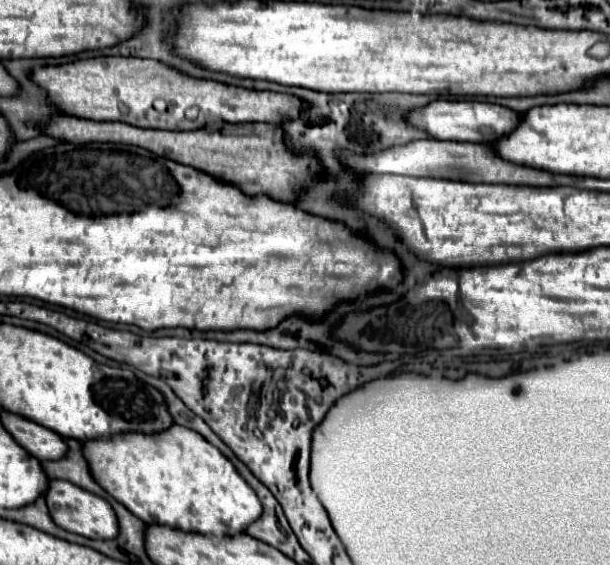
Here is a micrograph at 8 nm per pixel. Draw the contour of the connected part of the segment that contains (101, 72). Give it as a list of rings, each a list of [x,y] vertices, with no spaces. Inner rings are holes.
[[[98,56],[62,66],[42,66],[34,70],[32,78],[44,90],[48,90],[54,106],[70,116],[104,122],[126,122],[138,128],[198,130],[206,126],[208,116],[216,116],[224,122],[282,124],[308,110],[304,100],[290,94],[226,86],[222,82],[182,74],[158,60],[142,58]],[[190,106],[200,108],[200,116],[196,120],[186,118],[186,110]]]

